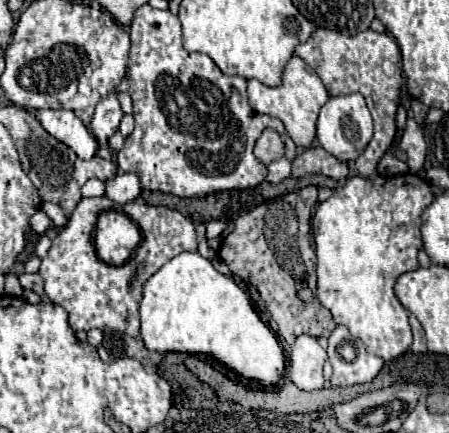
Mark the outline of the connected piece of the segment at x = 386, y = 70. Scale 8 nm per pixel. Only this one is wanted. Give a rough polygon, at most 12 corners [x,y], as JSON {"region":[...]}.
{"region":[[316,29],[296,47],[330,95],[364,95],[370,177],[396,135],[400,49],[372,29]]}

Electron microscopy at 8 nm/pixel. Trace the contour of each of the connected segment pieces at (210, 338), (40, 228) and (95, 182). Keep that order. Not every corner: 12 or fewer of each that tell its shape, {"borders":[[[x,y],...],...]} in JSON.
{"borders":[[[200,253],[146,281],[140,337],[266,389],[284,349]],[[38,209],[30,223],[38,235],[50,227],[50,217]],[[88,179],[82,185],[84,197],[102,197],[104,183]]]}

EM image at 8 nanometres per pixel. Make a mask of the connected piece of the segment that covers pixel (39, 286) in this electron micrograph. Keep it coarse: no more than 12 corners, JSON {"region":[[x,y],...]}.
{"region":[[38,273],[18,277],[22,289],[44,293],[44,283]]}

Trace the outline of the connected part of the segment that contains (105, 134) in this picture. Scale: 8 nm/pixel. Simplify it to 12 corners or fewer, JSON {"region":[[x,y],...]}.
{"region":[[116,93],[102,99],[90,123],[92,135],[106,141],[122,117]]}

